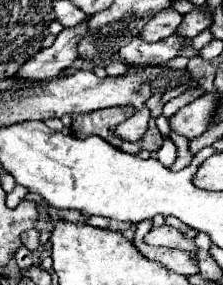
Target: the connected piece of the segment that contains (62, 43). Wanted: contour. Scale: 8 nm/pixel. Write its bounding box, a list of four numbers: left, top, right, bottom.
[18,18,88,80]

